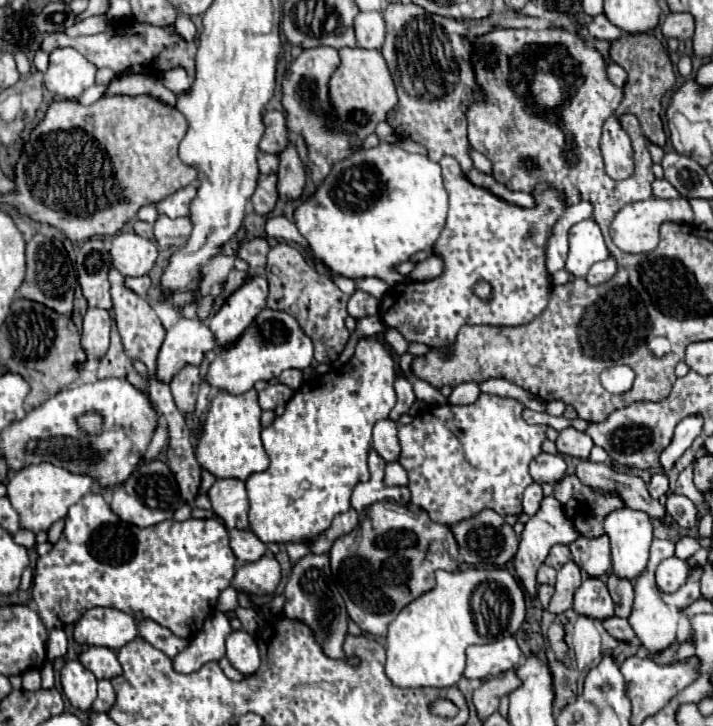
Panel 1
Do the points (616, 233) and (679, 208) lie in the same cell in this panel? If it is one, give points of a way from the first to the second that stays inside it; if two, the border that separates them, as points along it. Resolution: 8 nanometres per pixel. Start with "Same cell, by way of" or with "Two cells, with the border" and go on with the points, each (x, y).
Same cell, by way of (649, 215)

